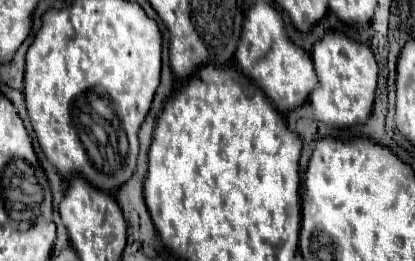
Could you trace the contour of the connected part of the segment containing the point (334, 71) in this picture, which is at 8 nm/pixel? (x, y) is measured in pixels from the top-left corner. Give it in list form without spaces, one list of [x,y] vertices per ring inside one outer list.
[[[330,31],[314,43],[312,61],[318,75],[318,87],[310,93],[310,105],[316,119],[332,127],[364,123],[370,117],[378,85],[378,63],[372,49],[340,31]]]

